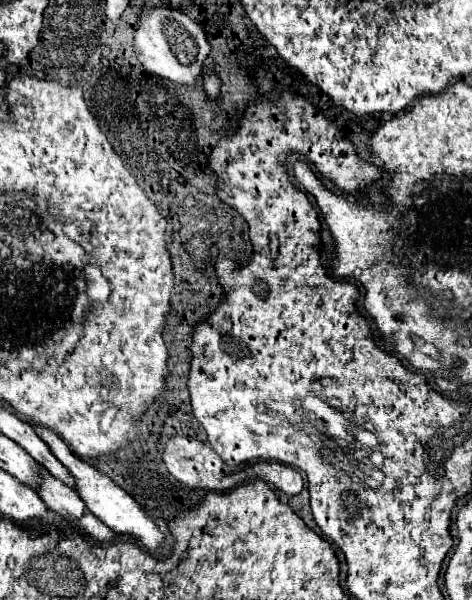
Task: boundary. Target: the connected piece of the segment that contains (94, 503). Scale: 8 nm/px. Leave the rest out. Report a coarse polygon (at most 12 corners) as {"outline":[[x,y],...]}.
{"outline":[[32,426],[76,480],[84,504],[116,534],[156,552],[164,534],[136,500],[76,456]]}

